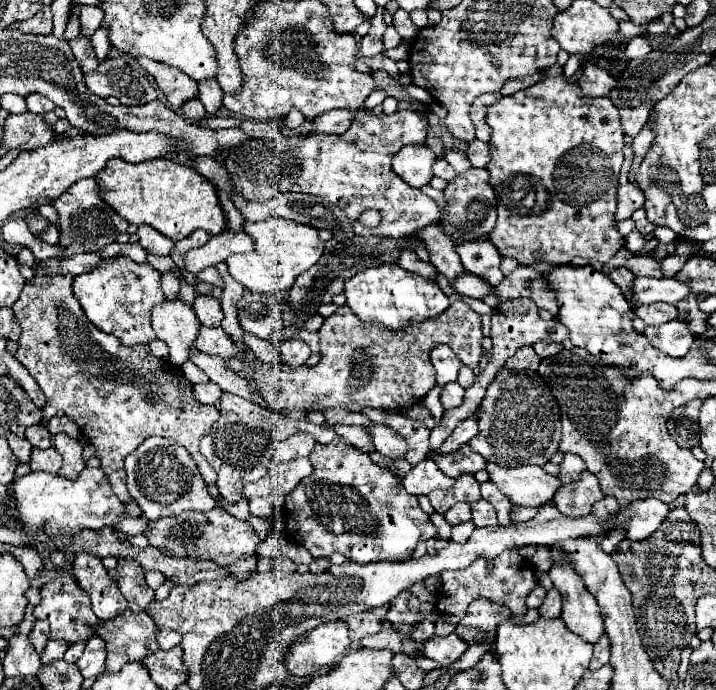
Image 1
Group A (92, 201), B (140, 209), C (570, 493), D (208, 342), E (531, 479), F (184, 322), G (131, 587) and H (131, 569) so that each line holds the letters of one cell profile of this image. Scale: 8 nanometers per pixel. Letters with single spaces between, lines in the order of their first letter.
A
B
C
D
E
F
G H

